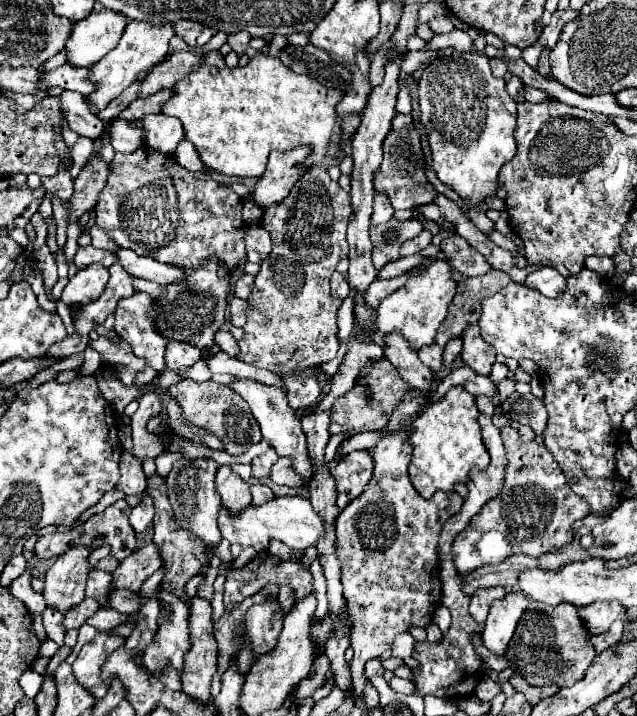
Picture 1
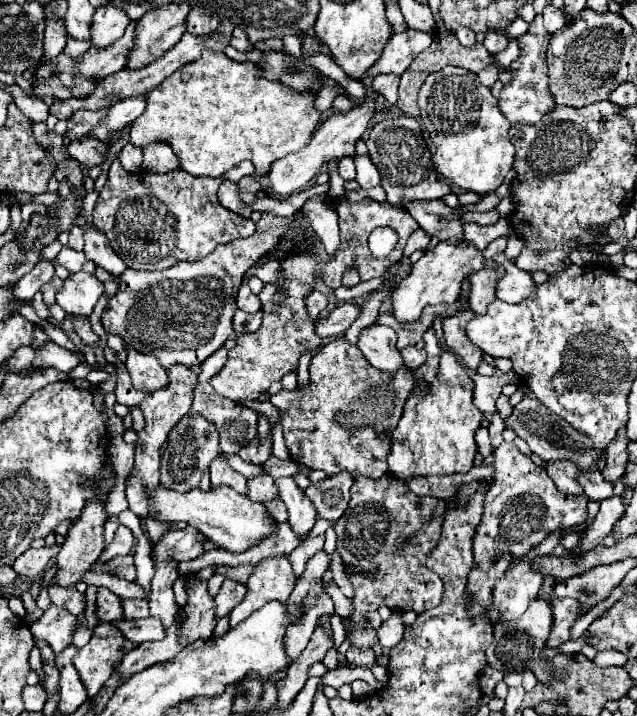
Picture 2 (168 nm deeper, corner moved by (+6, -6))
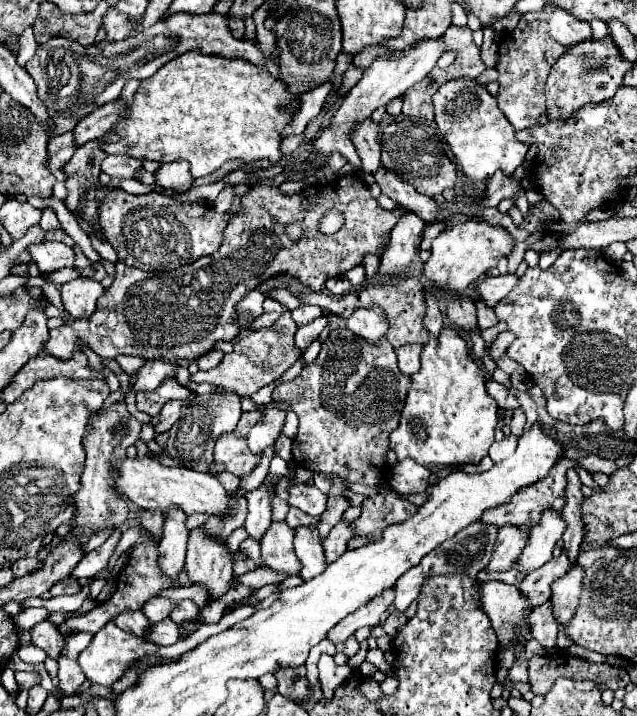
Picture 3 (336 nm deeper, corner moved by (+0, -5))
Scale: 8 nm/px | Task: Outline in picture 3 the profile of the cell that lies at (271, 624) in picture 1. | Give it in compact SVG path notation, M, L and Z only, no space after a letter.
M273 522L261 540L261 568L269 568L277 574L297 576L301 562L293 550L293 528L285 522Z

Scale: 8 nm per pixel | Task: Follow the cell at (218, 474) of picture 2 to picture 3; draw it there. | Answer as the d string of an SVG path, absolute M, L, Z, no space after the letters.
M235 432L223 434L215 444L215 462L241 478L255 470L259 458L261 456L251 454L245 438L239 438Z

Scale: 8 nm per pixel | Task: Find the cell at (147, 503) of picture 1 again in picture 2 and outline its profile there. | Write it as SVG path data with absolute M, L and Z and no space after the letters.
M121 525L117 531L115 531L115 537L111 541L109 547L103 549L103 553L99 555L97 563L107 563L111 559L115 559L117 555L129 555L131 549L135 545L135 537L131 533L131 529L127 529L125 525Z

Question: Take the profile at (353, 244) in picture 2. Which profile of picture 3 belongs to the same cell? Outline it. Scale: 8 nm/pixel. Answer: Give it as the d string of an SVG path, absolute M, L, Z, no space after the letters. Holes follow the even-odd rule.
M357 174L335 178L329 184L309 186L295 196L283 196L277 186L255 184L243 196L243 210L229 220L223 244L215 254L199 258L189 266L183 266L183 272L179 268L163 274L145 274L143 270L117 262L115 280L105 290L105 294L97 300L97 310L93 312L93 318L75 320L73 324L63 324L61 328L51 330L43 350L57 358L71 358L73 352L79 352L81 344L85 344L101 358L115 358L117 354L129 354L129 356L139 356L147 360L161 358L161 360L169 360L171 364L177 364L179 360L195 362L203 354L213 350L217 342L233 342L239 336L241 328L237 326L237 302L241 302L241 298L245 298L245 294L257 288L257 284L263 282L265 278L285 272L285 274L297 276L305 286L319 292L319 290L325 290L325 282L329 278L345 276L351 268L361 266L365 254L381 254L389 244L391 230L405 214L405 208L397 206L395 210L385 210L379 206L375 198L370 197L369 186ZM331 208L343 214L345 224L337 234L325 236L319 232L319 222L325 216L325 212ZM291 222L303 224L303 236L299 240L293 240L285 232L287 224Z

